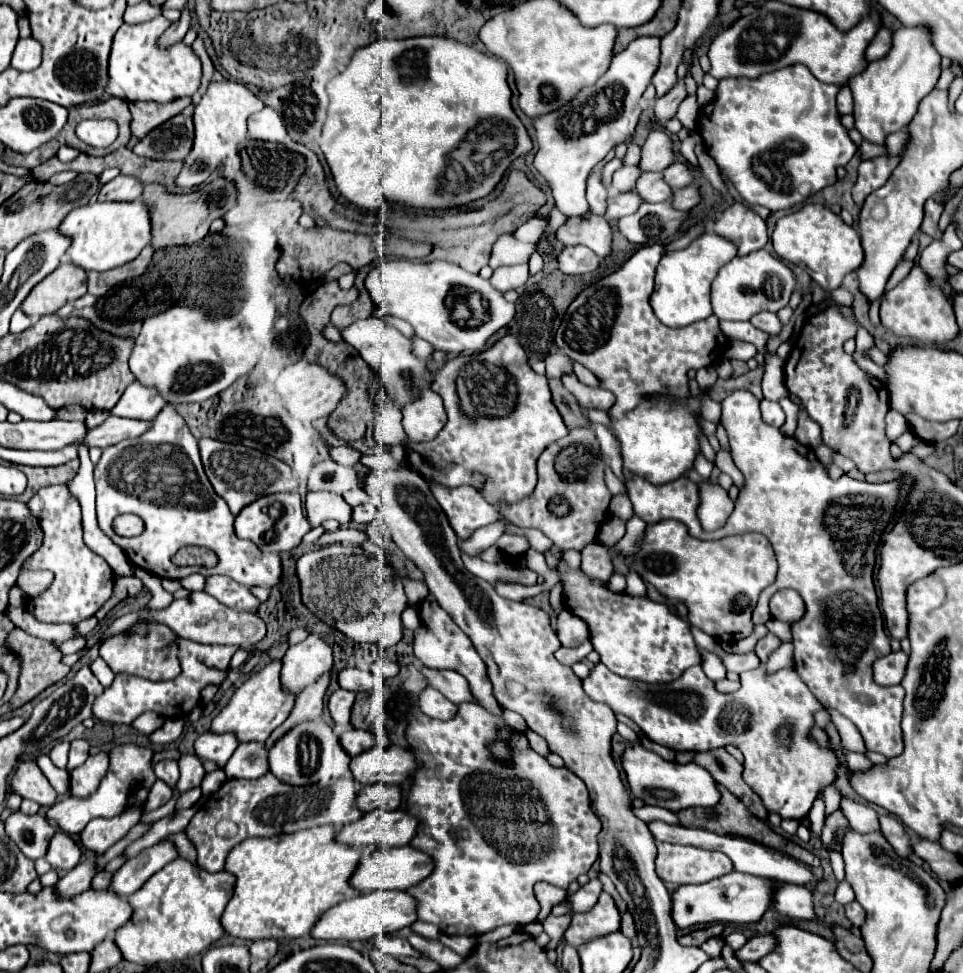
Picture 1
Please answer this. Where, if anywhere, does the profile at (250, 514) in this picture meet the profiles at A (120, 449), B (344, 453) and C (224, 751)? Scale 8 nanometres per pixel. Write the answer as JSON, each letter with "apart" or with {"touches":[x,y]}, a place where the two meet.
{"A":{"touches":[250,540]},"B":"apart","C":"apart"}

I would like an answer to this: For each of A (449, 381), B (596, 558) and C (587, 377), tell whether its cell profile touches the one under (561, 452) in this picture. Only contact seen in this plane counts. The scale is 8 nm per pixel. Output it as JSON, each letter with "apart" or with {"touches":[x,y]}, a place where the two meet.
{"A":{"touches":[537,473]},"B":{"touches":[587,543]},"C":"apart"}

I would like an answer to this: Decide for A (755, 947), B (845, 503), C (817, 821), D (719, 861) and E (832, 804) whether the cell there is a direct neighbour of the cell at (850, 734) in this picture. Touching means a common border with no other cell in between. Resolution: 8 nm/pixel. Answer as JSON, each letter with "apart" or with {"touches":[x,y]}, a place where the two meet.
{"A":"apart","B":{"touches":[851,723]},"C":"apart","D":"apart","E":"apart"}

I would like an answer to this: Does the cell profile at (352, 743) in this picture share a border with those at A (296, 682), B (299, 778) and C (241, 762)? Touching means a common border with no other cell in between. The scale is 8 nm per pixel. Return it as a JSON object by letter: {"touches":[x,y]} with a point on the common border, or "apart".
{"A":"apart","B":{"touches":[341,748]},"C":"apart"}

